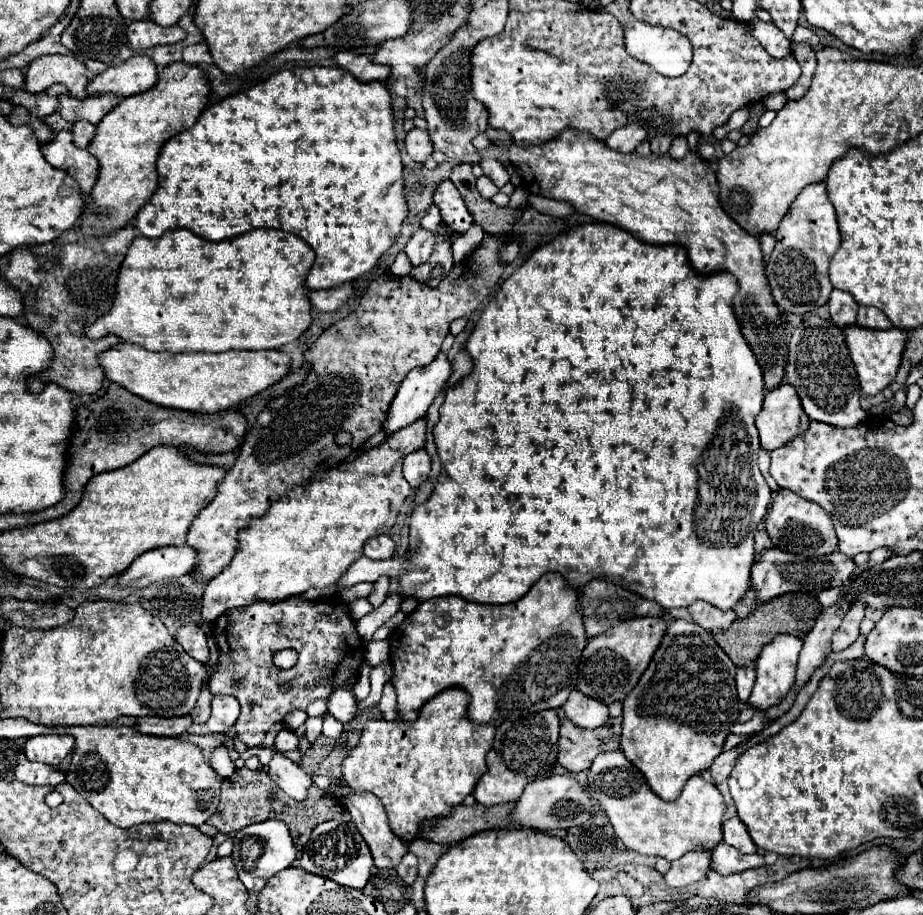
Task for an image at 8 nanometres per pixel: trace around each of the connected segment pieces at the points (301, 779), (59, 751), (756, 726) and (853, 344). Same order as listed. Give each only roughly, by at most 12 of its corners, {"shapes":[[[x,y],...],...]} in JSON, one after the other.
{"shapes":[[[273,746],[267,774],[291,798],[303,800],[311,776]],[[41,734],[25,756],[57,766],[73,750],[69,734]],[[763,711],[731,726],[735,734],[754,735],[770,723]],[[857,324],[845,332],[861,390],[893,382],[905,332]]]}

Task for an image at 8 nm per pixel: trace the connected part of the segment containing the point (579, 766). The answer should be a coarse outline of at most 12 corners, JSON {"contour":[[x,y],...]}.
{"contour":[[563,720],[559,764],[587,770],[597,754],[619,750],[621,720],[597,730]]}

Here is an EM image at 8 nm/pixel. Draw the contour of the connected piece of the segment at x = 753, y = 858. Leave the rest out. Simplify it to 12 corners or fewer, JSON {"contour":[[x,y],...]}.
{"contour":[[721,842],[711,868],[721,874],[765,866],[763,854],[743,854]]}

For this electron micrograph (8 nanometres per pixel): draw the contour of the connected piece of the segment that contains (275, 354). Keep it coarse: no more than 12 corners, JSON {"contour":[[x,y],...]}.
{"contour":[[119,342],[105,376],[215,414],[279,382],[279,350],[169,354]]}

